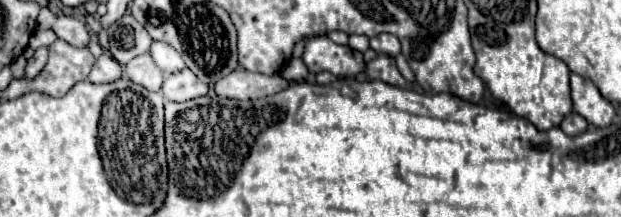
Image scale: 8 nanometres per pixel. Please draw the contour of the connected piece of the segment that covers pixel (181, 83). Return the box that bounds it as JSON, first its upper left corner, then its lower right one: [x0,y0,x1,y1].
[162,69,208,101]

